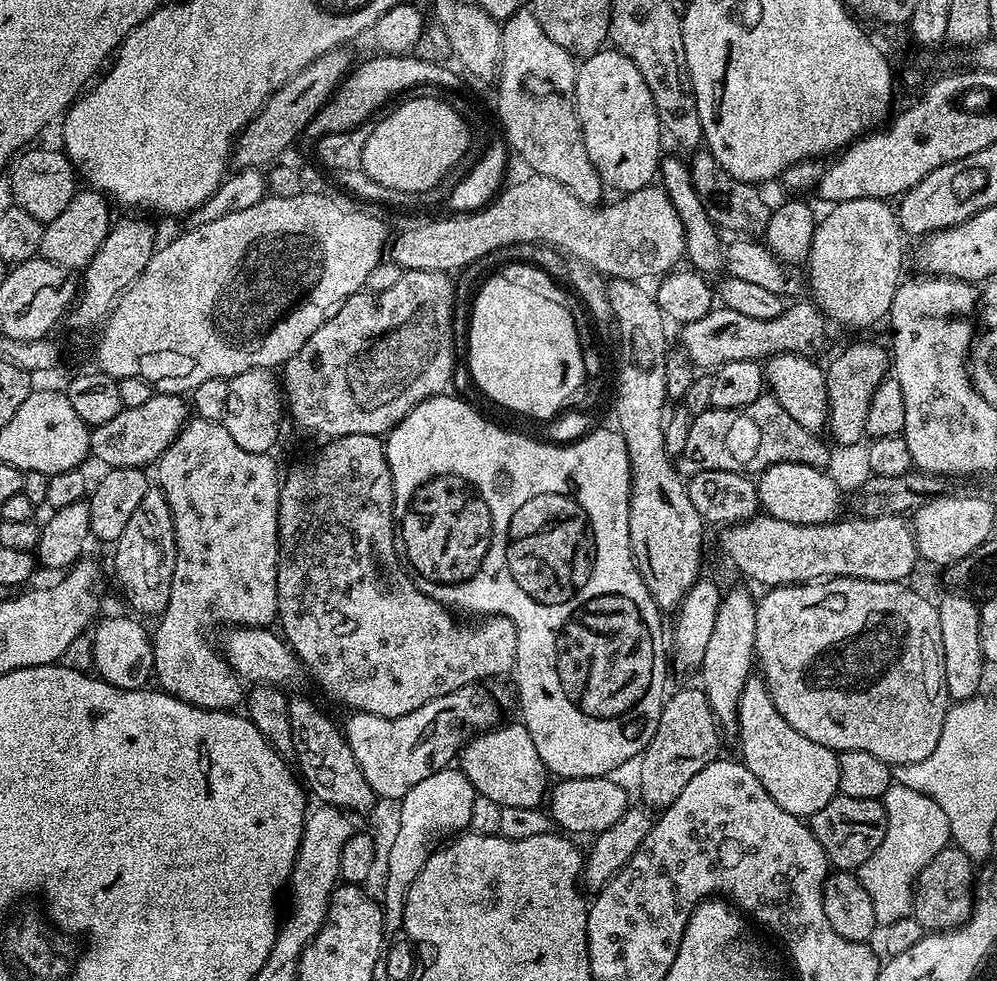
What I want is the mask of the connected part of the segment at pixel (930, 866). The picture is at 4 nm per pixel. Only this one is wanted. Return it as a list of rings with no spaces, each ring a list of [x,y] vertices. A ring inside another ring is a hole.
[[[949,846],[938,850],[926,866],[922,866],[913,885],[912,915],[927,931],[956,928],[970,918],[974,903],[974,865],[961,848]]]

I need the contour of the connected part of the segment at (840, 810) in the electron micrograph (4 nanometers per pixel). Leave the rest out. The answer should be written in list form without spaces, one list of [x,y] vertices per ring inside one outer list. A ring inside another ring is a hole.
[[[836,795],[822,810],[818,810],[810,818],[810,827],[814,838],[822,842],[822,850],[828,855],[829,865],[836,870],[859,870],[868,861],[870,854],[882,846],[882,838],[886,838],[886,810],[880,800],[870,798],[846,798]]]

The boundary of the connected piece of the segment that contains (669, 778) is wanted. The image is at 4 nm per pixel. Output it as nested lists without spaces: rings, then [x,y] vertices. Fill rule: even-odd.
[[[703,687],[684,688],[664,700],[662,718],[658,718],[654,738],[642,749],[640,763],[640,796],[645,805],[653,810],[668,808],[678,794],[710,762],[721,755],[722,729],[717,721]]]

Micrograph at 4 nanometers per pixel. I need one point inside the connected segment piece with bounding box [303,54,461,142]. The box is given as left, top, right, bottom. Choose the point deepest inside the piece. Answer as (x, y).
(377, 81)

